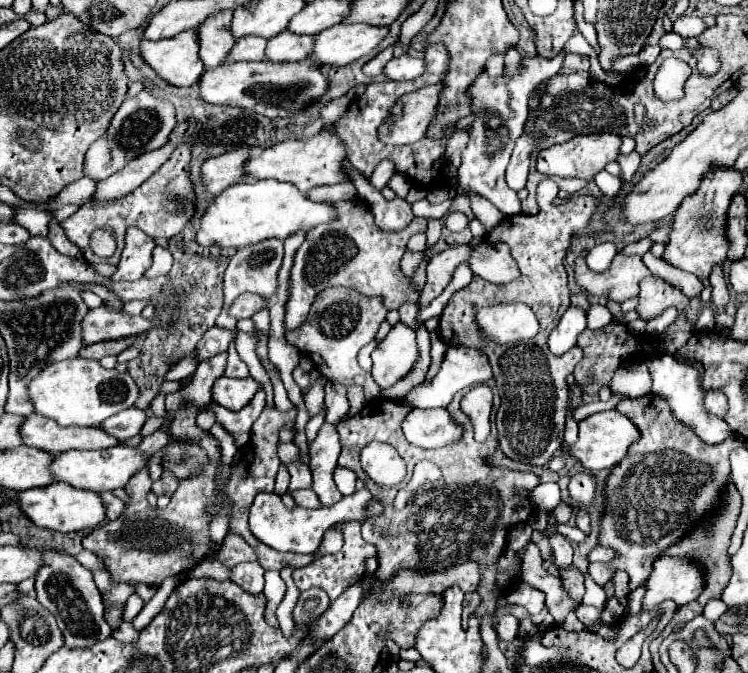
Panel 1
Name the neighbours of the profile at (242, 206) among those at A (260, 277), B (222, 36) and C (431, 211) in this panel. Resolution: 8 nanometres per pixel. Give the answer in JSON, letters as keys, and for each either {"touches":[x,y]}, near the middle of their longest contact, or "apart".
{"A":{"touches":[261,242]},"B":"apart","C":"apart"}

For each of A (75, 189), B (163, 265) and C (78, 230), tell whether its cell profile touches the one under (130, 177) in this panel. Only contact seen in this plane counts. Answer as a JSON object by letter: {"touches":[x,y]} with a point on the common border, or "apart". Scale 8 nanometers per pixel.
{"A":{"touches":[95,190]},"B":"apart","C":{"touches":[142,183]}}

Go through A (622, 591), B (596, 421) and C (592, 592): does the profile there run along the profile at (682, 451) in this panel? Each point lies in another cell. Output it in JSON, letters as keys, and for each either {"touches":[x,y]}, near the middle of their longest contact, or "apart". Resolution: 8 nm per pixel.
{"A":{"touches":[627,575]},"B":{"touches":[635,442]},"C":{"touches":[593,579]}}

